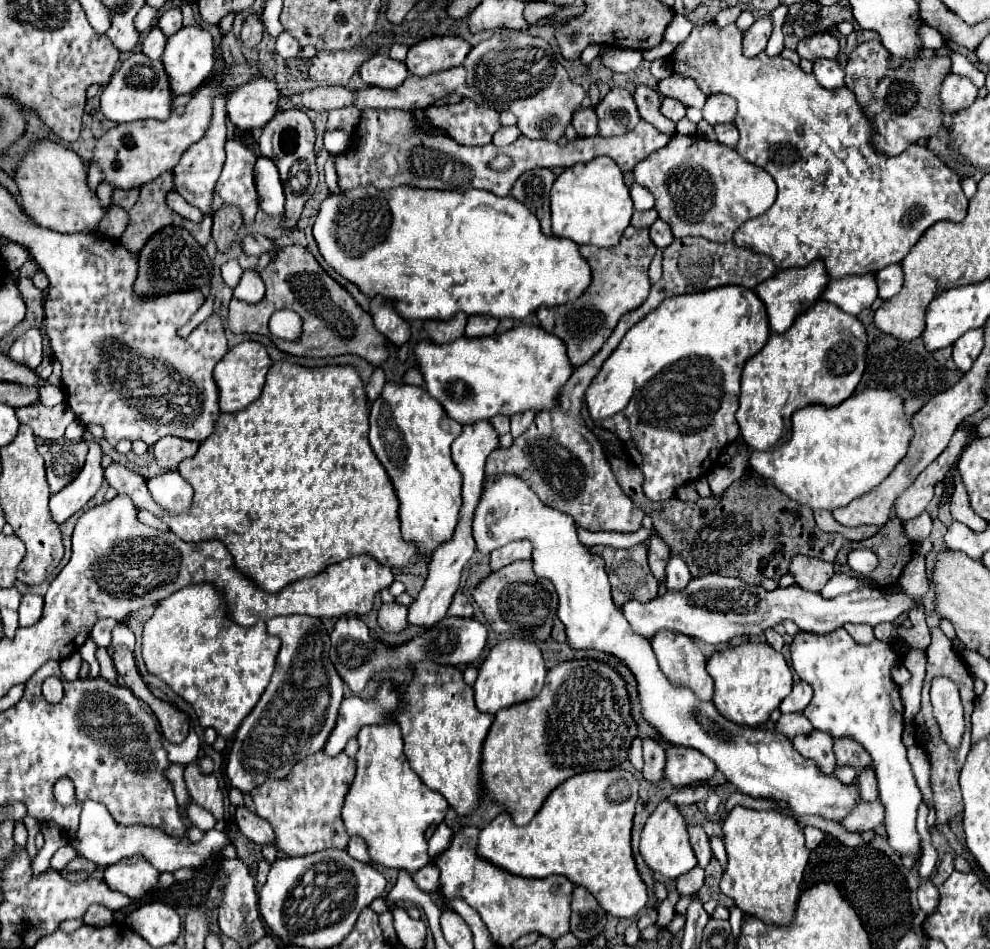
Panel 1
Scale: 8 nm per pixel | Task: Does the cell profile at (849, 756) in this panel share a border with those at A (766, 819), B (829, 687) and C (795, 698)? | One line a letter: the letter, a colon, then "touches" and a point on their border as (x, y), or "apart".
A: apart
B: touches (860, 743)
C: apart

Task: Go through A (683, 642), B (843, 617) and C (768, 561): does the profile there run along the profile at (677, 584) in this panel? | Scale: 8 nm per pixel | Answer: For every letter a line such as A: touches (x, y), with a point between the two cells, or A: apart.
A: apart
B: touches (681, 590)
C: touches (683, 562)

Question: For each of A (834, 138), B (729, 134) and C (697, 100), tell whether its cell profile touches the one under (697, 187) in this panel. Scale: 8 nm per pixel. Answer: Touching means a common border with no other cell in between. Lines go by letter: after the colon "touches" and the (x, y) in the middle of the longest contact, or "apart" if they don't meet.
A: touches (773, 180)
B: touches (725, 145)
C: apart

